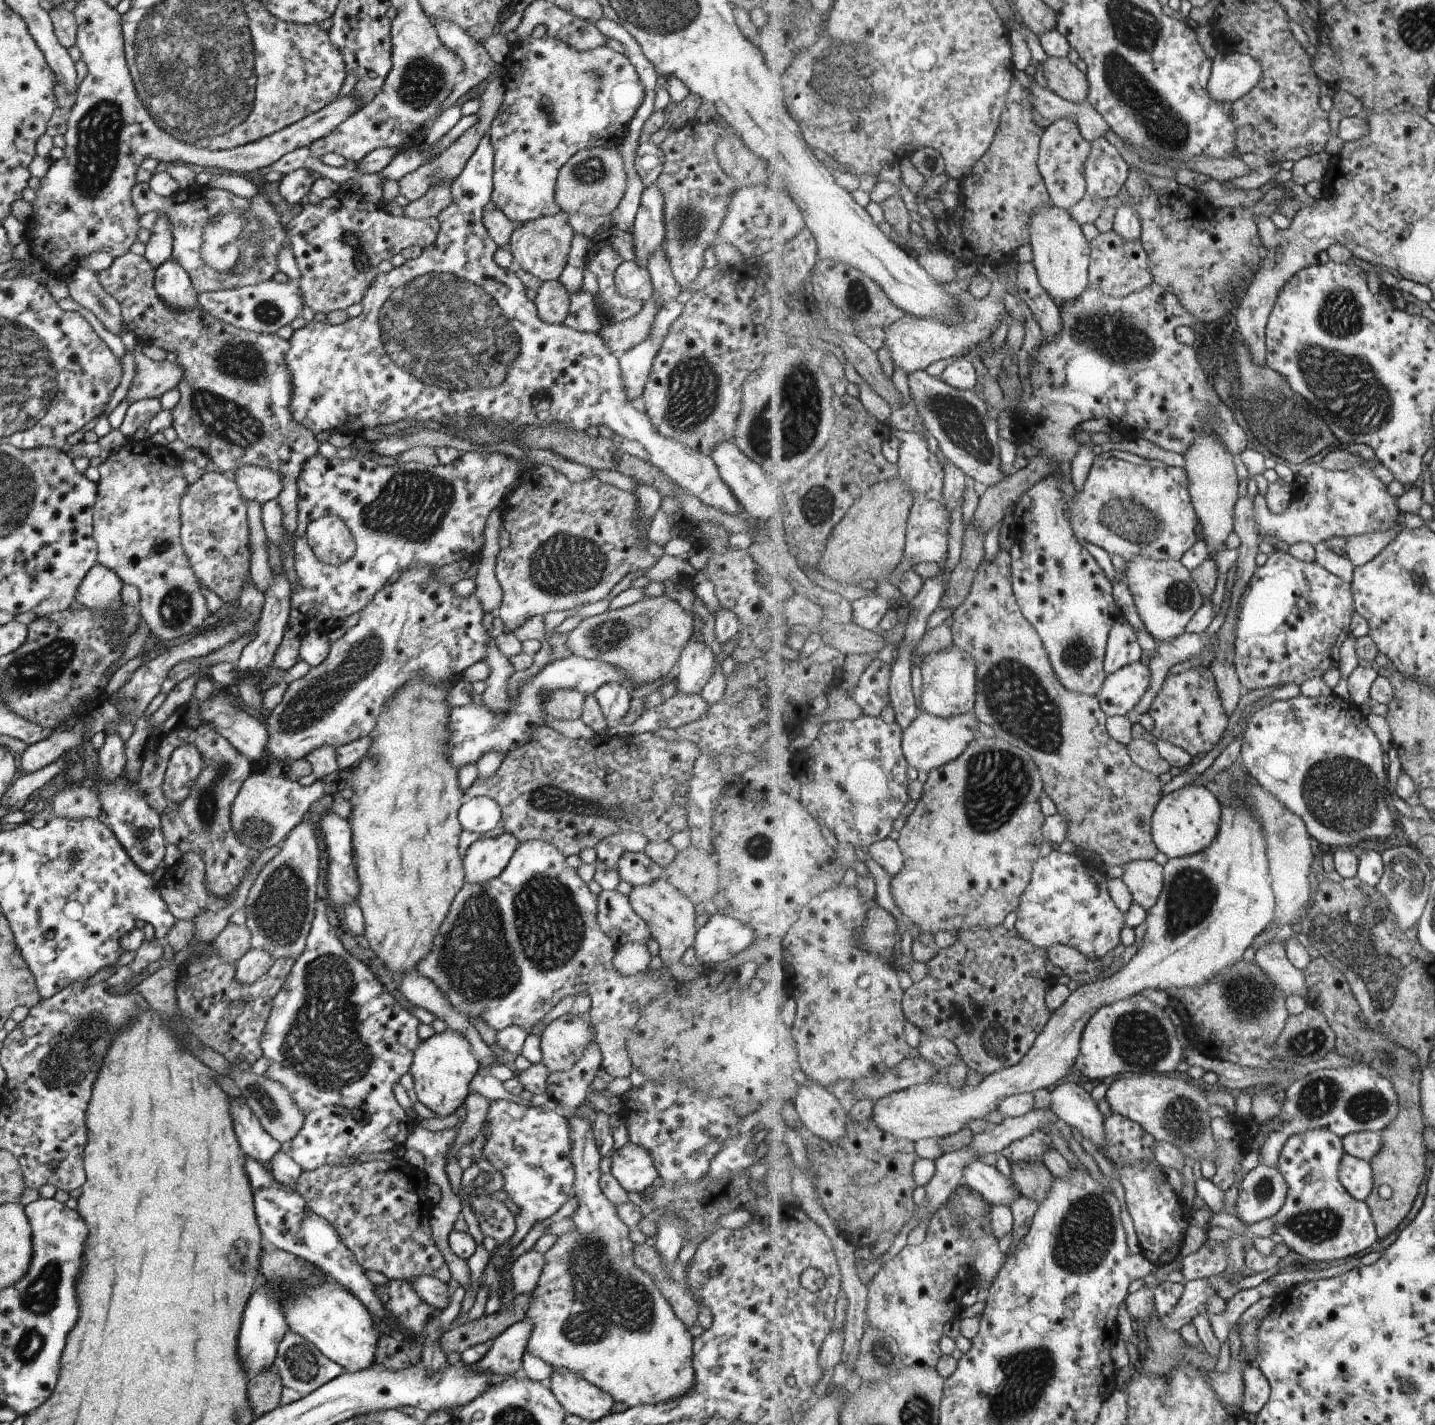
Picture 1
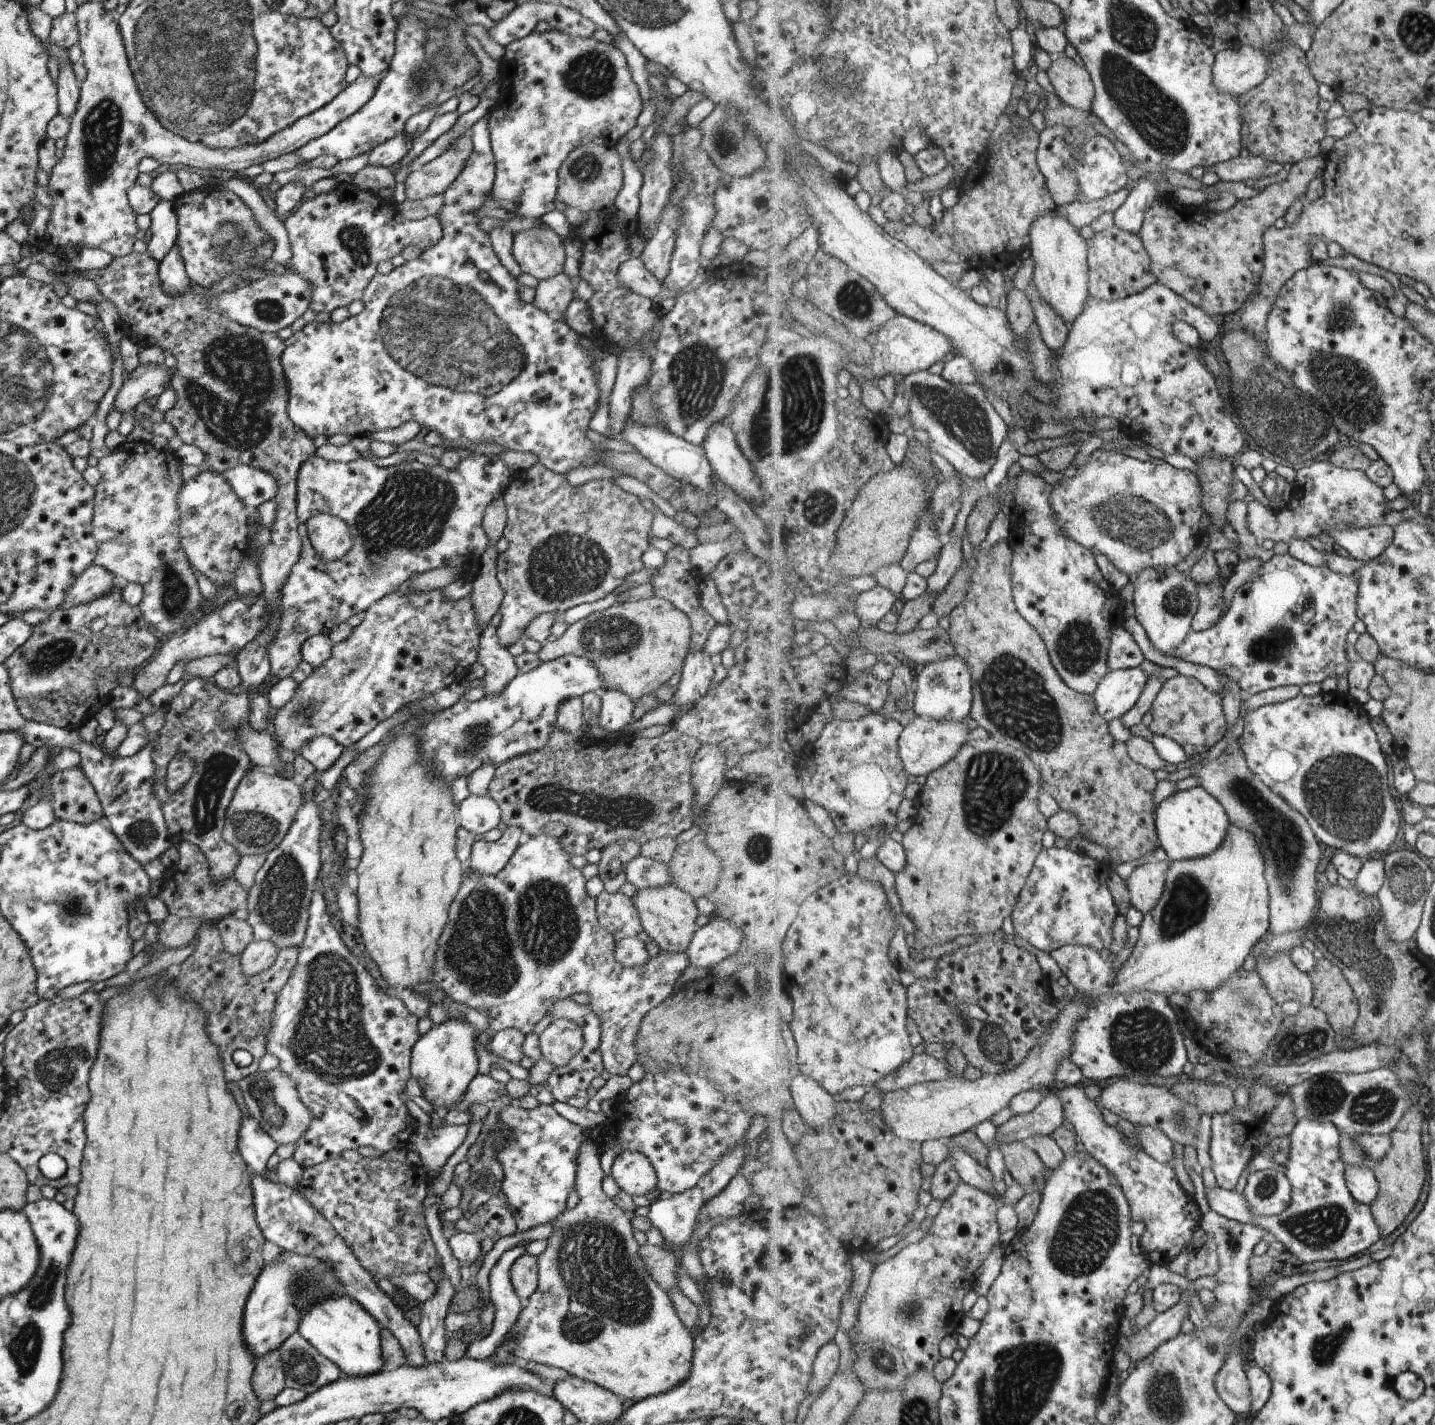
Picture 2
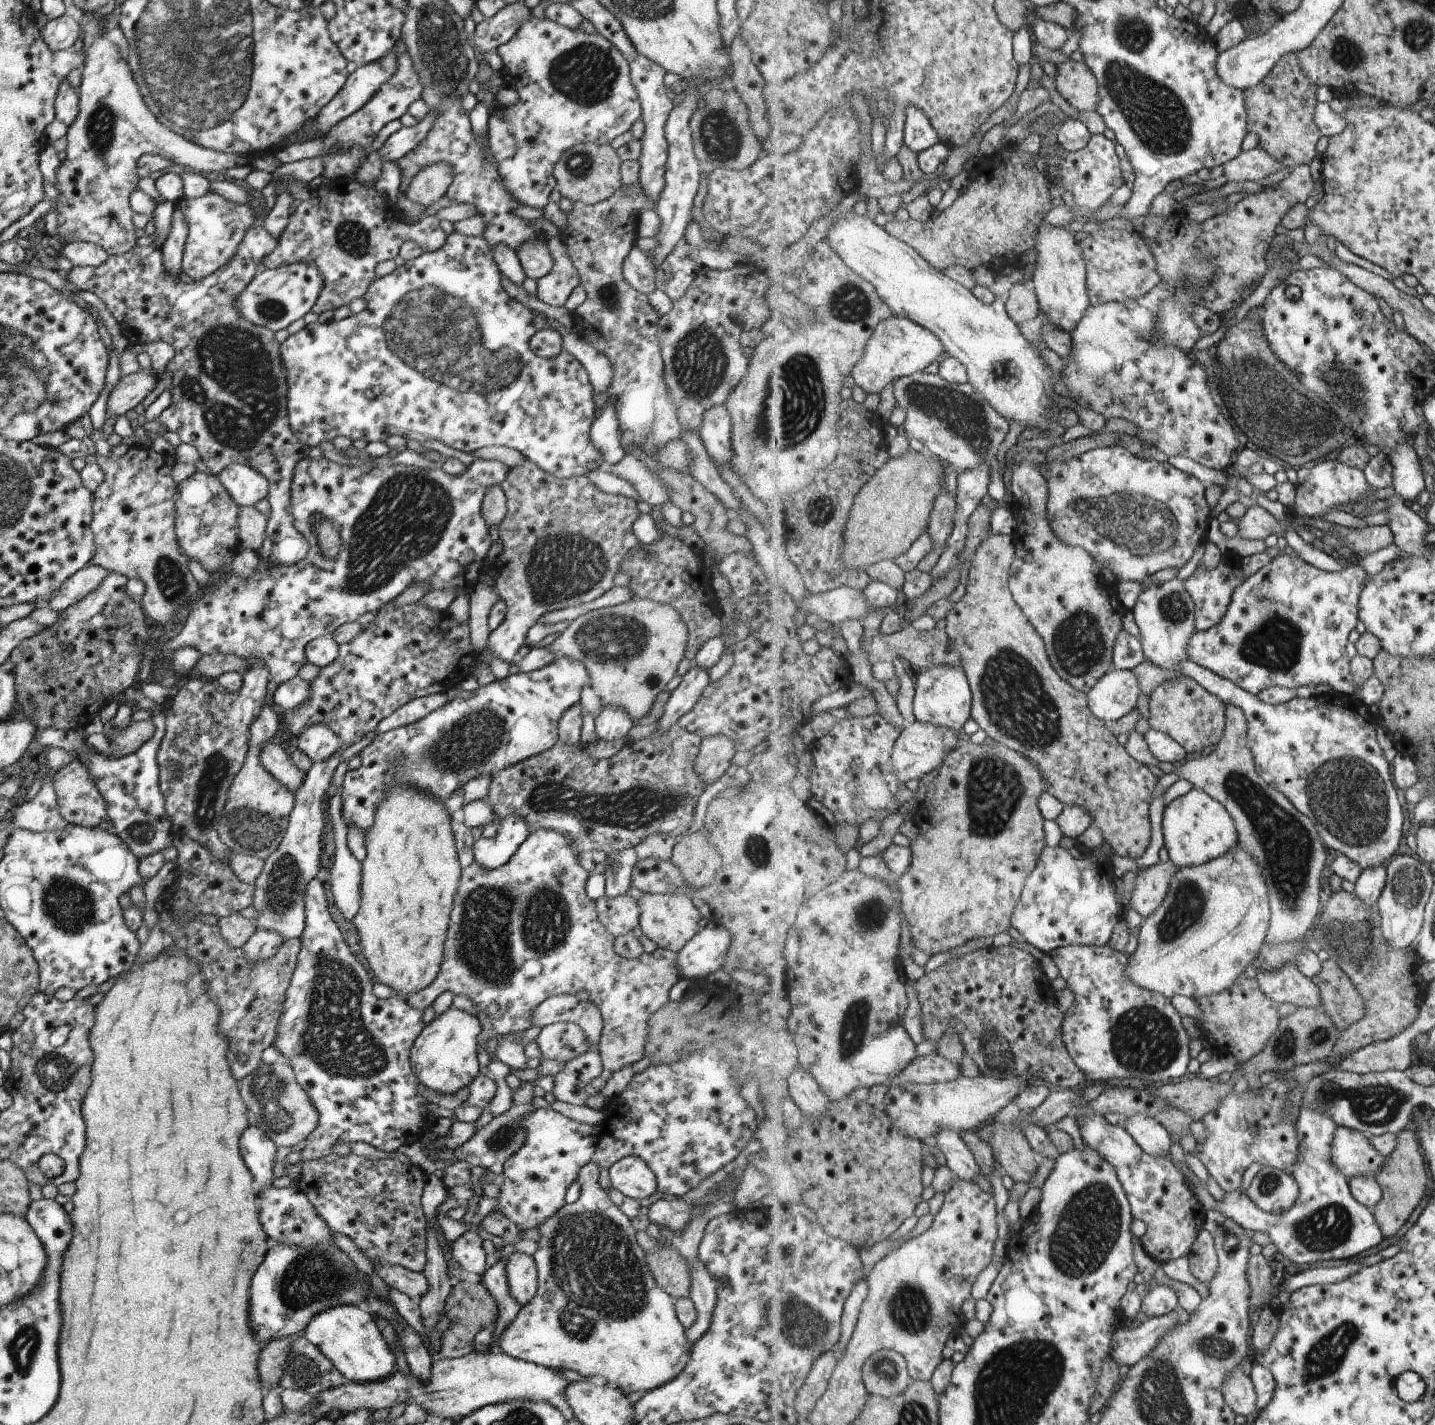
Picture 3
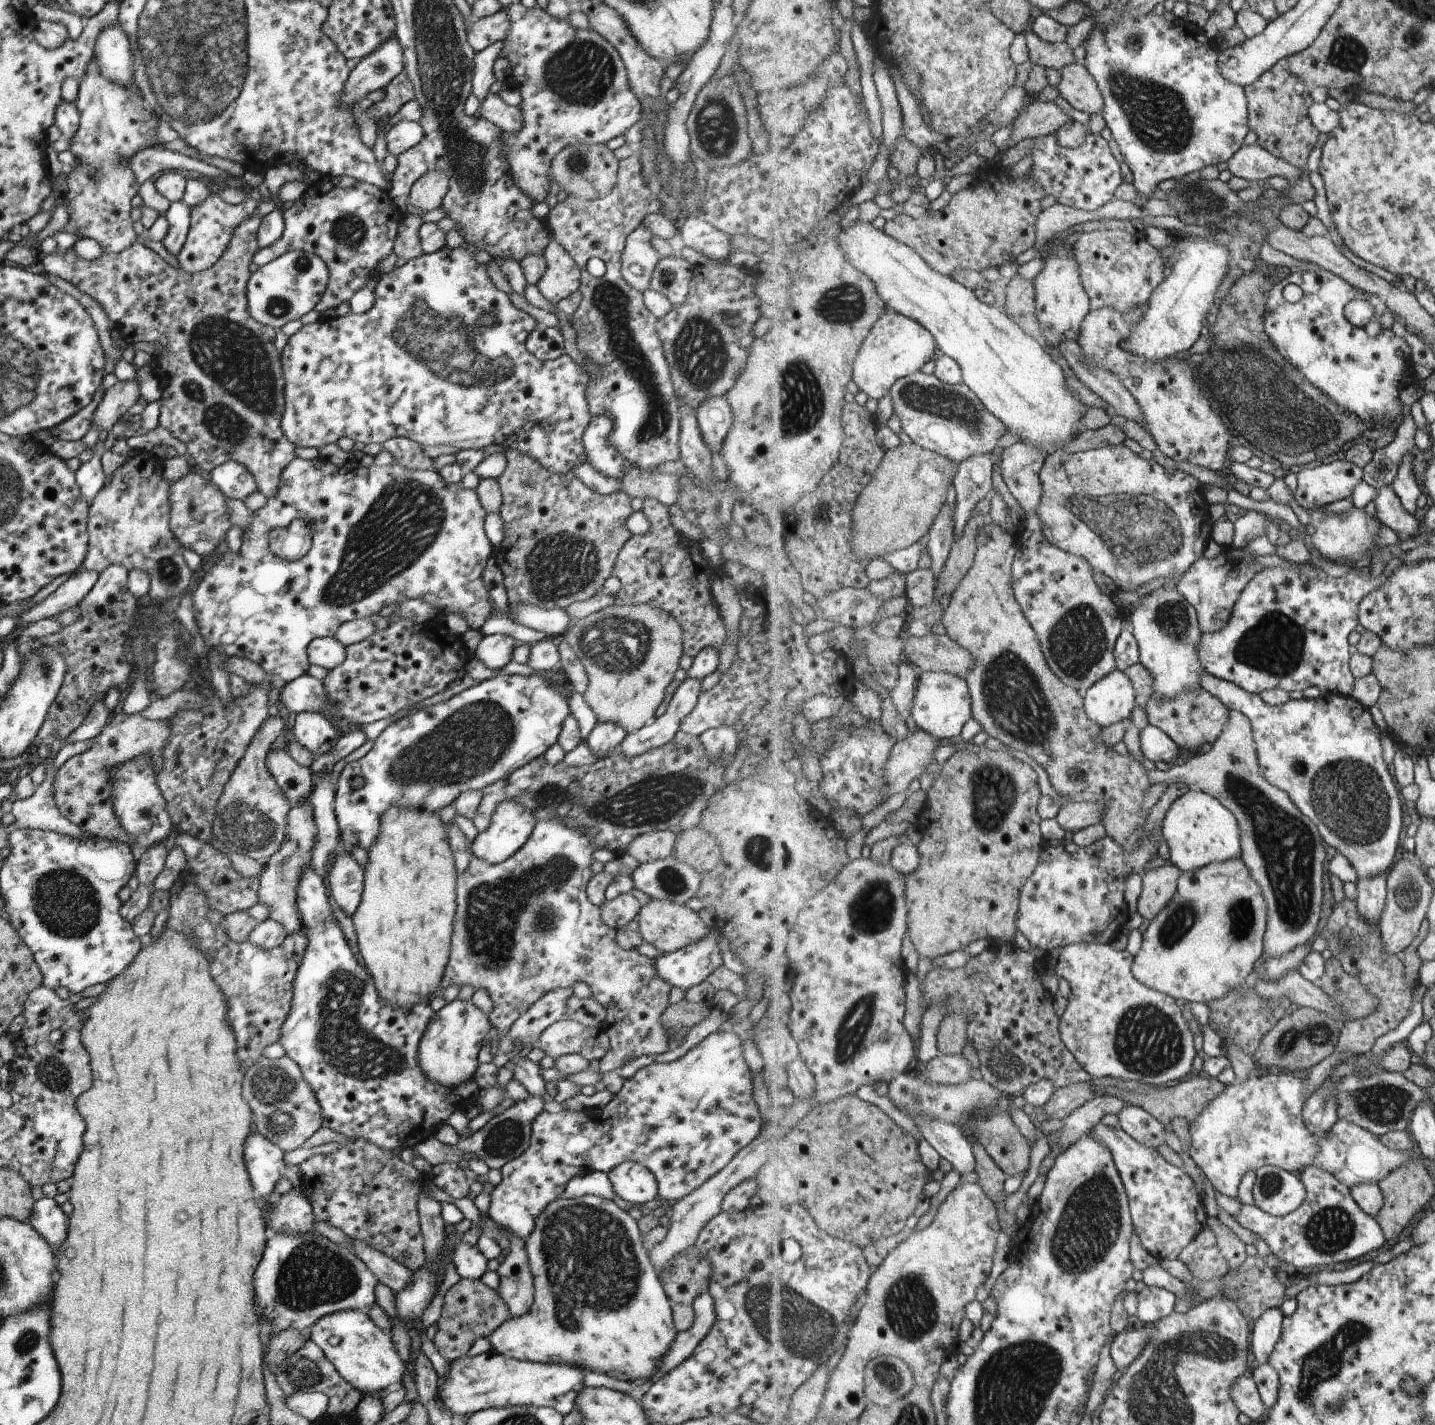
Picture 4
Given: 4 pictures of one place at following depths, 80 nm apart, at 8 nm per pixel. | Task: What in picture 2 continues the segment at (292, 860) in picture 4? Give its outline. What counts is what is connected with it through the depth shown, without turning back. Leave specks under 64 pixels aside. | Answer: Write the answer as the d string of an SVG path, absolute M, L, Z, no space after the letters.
M310 777L299 782L302 790L302 805L296 810L293 820L286 830L281 842L271 849L267 854L264 863L254 875L254 884L246 892L245 908L247 909L246 921L252 928L252 938L255 941L269 941L277 951L287 947L299 948L307 926L308 906L315 886L318 885L317 872L321 860L319 860L319 813L317 804L312 800L313 791L319 781Z

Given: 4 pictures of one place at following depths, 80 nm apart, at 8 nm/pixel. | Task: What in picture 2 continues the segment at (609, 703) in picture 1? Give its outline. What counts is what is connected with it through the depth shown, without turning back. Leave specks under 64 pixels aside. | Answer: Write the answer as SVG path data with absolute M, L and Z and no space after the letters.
M601 688L600 713L598 726L609 732L616 733L627 723L631 723L632 700L620 690Z

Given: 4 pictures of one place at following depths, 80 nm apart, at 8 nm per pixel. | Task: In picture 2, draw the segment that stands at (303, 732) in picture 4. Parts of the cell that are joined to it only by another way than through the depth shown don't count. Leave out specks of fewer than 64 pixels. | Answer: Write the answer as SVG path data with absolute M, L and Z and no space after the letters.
M317 735L309 739L299 750L301 755L317 772L323 772L333 766L344 747L339 746L332 738Z

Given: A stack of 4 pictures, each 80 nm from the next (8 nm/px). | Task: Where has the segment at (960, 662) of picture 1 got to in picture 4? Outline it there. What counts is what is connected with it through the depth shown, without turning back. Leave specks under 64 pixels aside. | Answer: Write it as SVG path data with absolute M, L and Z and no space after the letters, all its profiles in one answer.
M943 672L921 673L913 706L913 718L917 728L931 732L944 743L959 739L963 726L972 718L973 701L966 678Z

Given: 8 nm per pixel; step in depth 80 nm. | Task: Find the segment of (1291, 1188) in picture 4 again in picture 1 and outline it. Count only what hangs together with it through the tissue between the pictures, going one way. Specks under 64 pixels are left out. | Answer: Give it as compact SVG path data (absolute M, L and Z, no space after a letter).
M1258 1164L1242 1179L1236 1216L1245 1226L1274 1217L1285 1206L1288 1194L1288 1182L1278 1167Z

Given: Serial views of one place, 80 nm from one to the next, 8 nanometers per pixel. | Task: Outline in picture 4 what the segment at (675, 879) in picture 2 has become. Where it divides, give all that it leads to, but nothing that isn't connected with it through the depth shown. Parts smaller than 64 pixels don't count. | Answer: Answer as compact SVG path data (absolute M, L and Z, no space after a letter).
M698 826L683 830L676 836L671 857L685 862L704 876L721 860L721 850L717 840Z

